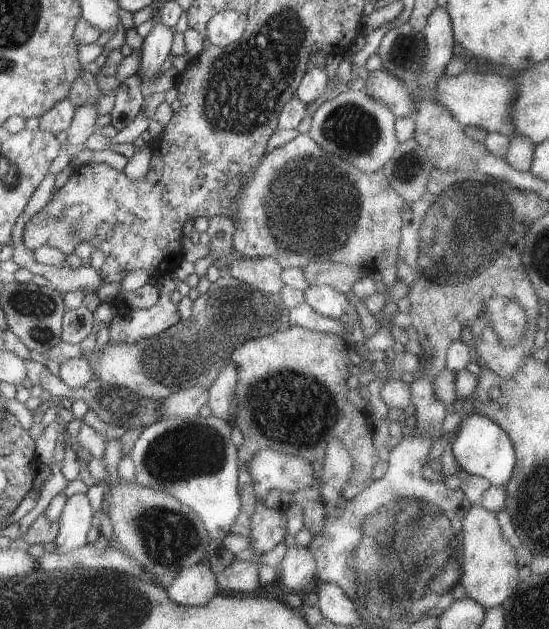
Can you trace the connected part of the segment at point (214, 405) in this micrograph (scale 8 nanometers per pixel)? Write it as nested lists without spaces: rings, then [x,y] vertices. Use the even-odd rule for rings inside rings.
[[[228,360],[224,364],[221,372],[210,388],[208,406],[212,415],[217,418],[226,418],[228,420],[228,408],[230,408],[230,398],[235,394],[235,387],[238,381],[237,367],[235,363]]]

